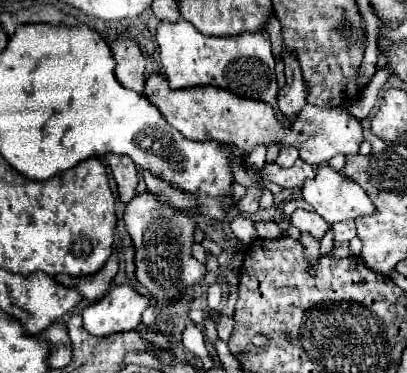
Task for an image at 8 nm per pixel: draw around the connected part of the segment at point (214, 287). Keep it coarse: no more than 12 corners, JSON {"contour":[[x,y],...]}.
{"contour":[[218,284],[208,288],[207,302],[212,310],[218,308],[223,292]]}

